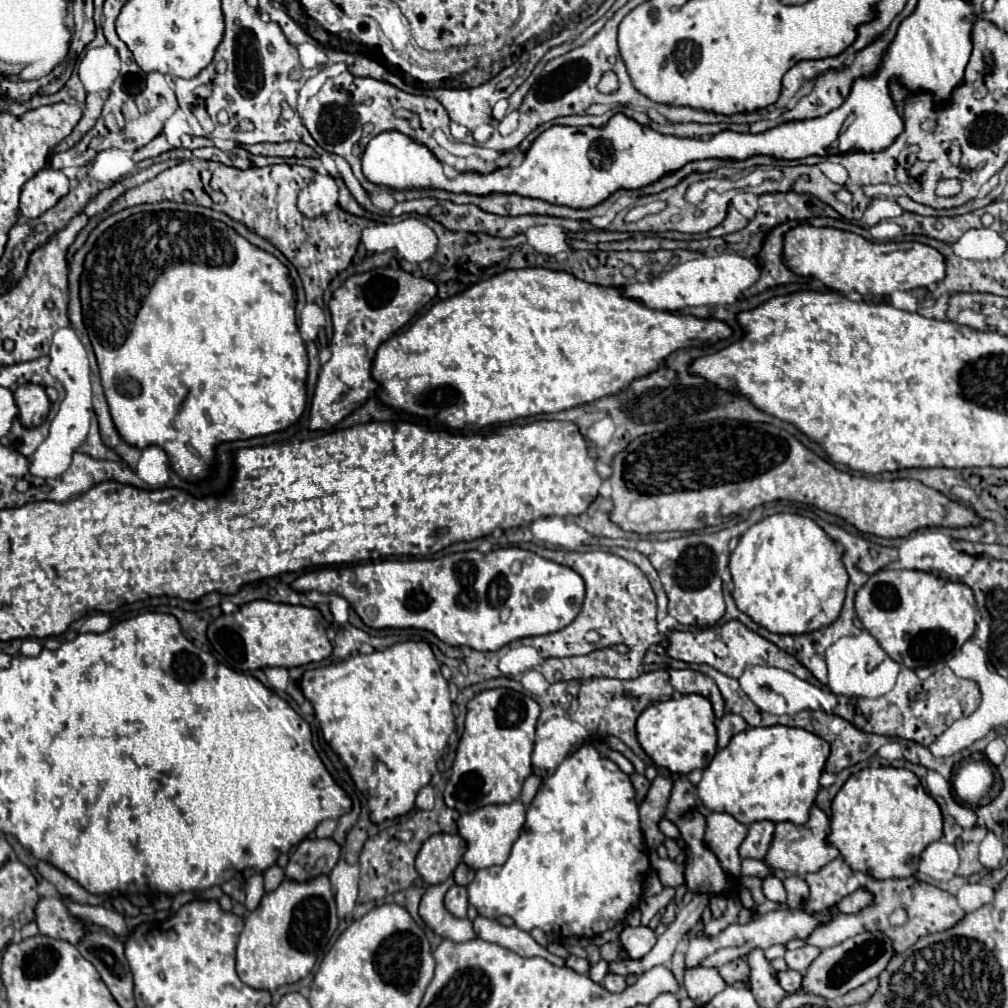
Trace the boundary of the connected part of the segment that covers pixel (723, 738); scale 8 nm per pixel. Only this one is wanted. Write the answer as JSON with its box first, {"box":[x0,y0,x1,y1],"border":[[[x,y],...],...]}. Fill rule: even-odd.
{"box":[718,714,748,750],"border":[[[726,714],[722,720],[718,720],[718,748],[722,750],[730,738],[742,730],[746,730],[748,724],[738,714]]]}

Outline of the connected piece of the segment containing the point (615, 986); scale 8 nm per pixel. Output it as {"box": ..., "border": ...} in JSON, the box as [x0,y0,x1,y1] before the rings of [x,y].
{"box":[602,972,626,992],"border":[[[606,972],[602,986],[604,986],[608,992],[622,992],[622,990],[626,988],[626,982],[624,982],[624,976],[614,974],[614,972]]]}

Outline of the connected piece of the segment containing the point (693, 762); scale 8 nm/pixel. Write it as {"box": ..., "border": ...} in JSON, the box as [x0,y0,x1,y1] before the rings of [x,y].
{"box":[636,694,716,774],"border":[[[688,694],[648,706],[636,722],[636,734],[640,746],[654,760],[654,764],[676,774],[690,774],[696,768],[706,768],[706,764],[716,754],[712,704],[698,694]]]}

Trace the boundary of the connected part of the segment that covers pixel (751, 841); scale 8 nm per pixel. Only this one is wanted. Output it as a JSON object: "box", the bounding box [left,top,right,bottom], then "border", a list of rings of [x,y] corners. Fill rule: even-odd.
{"box":[740,820,774,858],"border":[[[762,820],[754,822],[748,828],[748,836],[740,844],[740,858],[758,858],[766,856],[766,848],[770,846],[770,836],[774,834],[774,822]]]}

